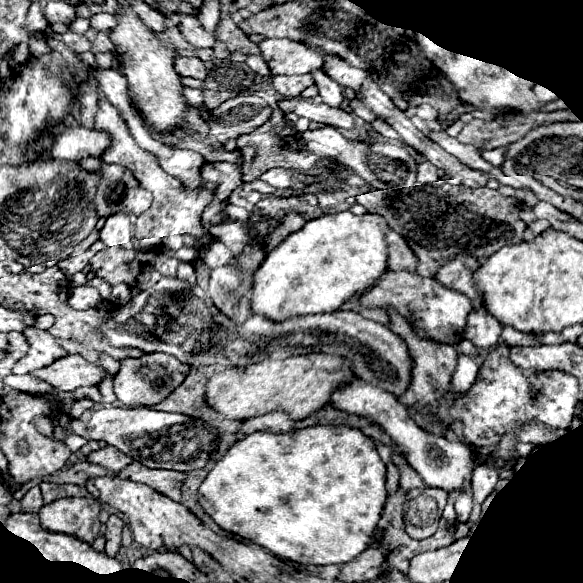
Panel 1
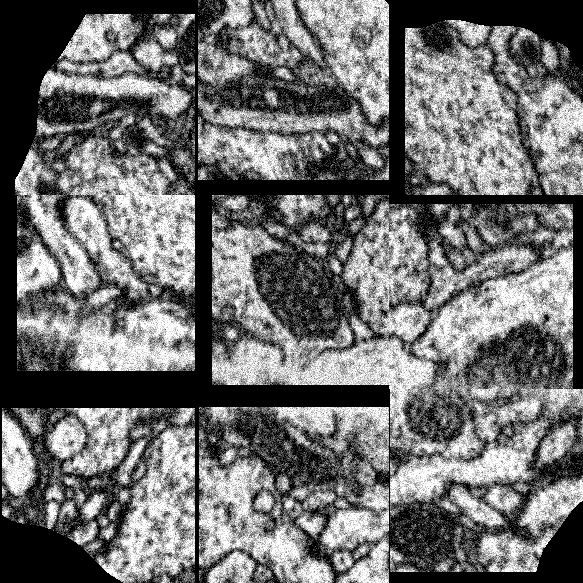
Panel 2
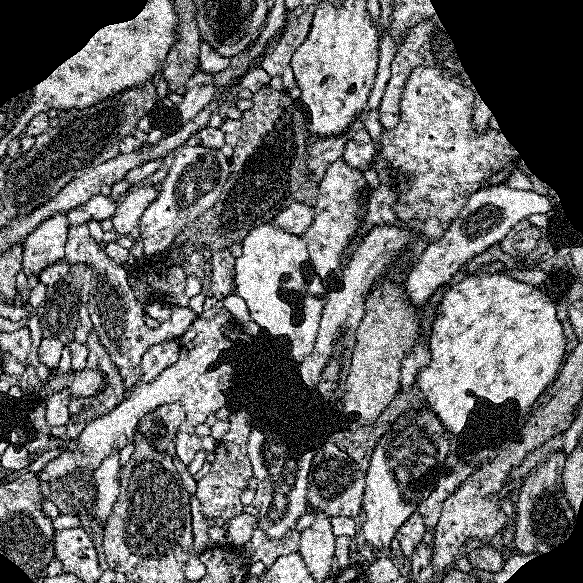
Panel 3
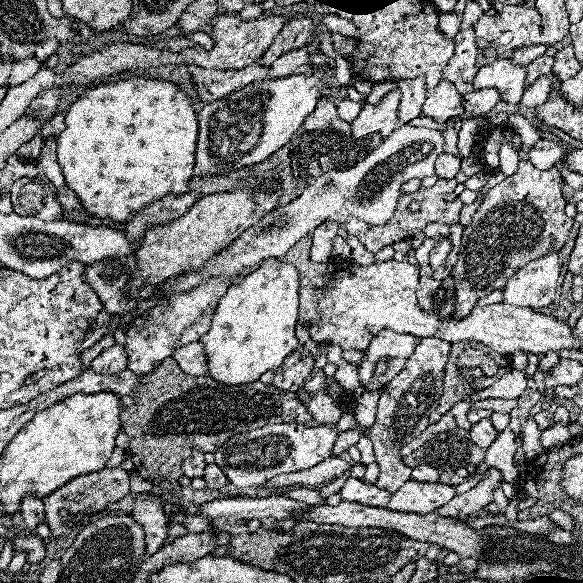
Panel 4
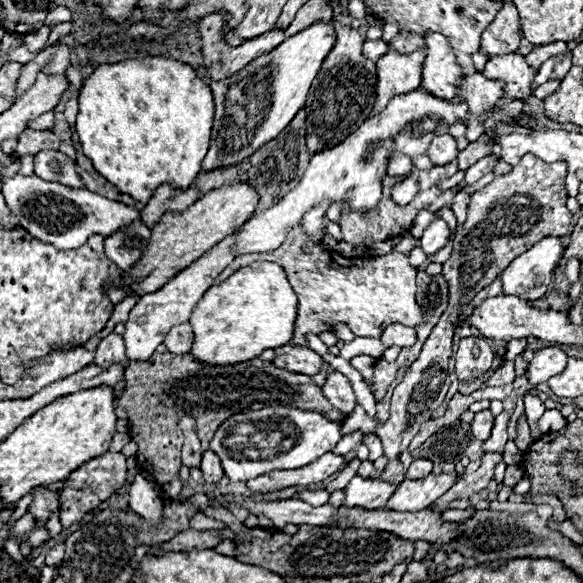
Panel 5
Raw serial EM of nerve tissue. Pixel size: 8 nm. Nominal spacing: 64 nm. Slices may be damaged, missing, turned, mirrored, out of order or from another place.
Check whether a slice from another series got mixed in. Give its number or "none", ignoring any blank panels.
2

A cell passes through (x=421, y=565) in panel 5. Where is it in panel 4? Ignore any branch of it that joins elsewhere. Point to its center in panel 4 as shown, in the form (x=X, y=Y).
(x=426, y=571)

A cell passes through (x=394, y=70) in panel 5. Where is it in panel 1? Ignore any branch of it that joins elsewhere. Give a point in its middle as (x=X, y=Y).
(x=66, y=373)

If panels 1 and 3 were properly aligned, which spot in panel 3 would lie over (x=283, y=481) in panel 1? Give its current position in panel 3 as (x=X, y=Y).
(x=479, y=366)

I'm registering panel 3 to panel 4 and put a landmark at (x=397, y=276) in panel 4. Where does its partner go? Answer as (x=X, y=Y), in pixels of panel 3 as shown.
(x=201, y=404)

